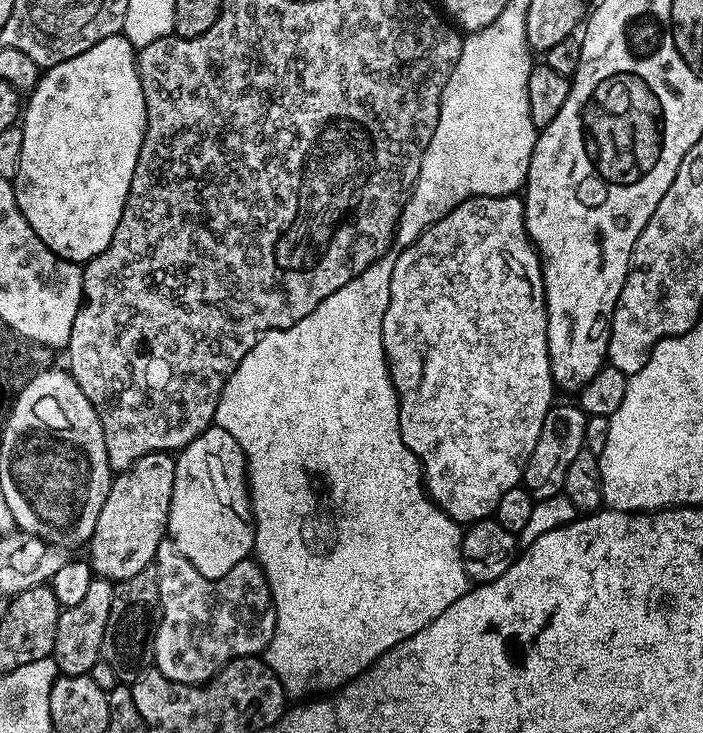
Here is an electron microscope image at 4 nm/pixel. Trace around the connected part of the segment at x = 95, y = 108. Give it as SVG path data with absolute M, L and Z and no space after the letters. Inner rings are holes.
M123 34L107 36L94 46L90 46L90 50L56 64L47 69L43 75L44 77L37 82L36 89L26 96L26 103L22 108L22 119L18 124L22 130L22 150L18 158L18 171L14 177L16 205L18 210L22 210L26 222L30 222L30 230L34 230L34 234L38 234L38 238L42 238L42 242L46 242L46 246L55 256L61 256L64 260L71 260L73 264L83 266L98 254L102 254L102 250L106 250L106 246L110 246L110 238L114 238L114 230L122 218L124 199L127 198L132 185L136 157L142 150L144 127L148 125L148 115L146 114L144 95L138 87L138 52Z

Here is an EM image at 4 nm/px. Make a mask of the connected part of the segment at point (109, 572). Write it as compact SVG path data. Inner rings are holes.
M151 452L135 460L113 479L102 514L98 514L92 539L86 545L93 573L97 577L113 582L134 578L138 570L149 567L155 561L158 546L166 538L168 530L175 469L175 455Z

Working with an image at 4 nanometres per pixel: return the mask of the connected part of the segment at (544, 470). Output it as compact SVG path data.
M579 403L559 404L548 409L542 422L542 434L534 446L534 454L530 454L528 465L524 467L523 487L528 489L532 499L537 502L552 500L563 493L566 470L570 470L570 462L574 462L574 458L578 458L578 454L585 451L584 435L588 416Z

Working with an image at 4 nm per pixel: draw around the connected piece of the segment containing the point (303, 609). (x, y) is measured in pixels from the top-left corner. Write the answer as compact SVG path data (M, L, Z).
M387 255L378 257L362 274L346 286L334 290L306 318L294 322L289 328L275 328L265 332L253 348L238 362L234 374L226 382L216 407L215 427L226 430L244 452L246 487L252 502L252 519L256 525L254 559L264 571L271 588L275 606L274 638L266 649L266 663L280 680L289 697L304 696L307 692L320 694L339 689L361 676L379 656L385 656L394 646L412 637L434 620L447 606L468 592L470 581L462 558L462 528L434 503L424 487L424 473L420 459L402 442L400 429L400 398L388 372L388 355L382 342L382 318L390 306L390 278L394 274L395 259Z

